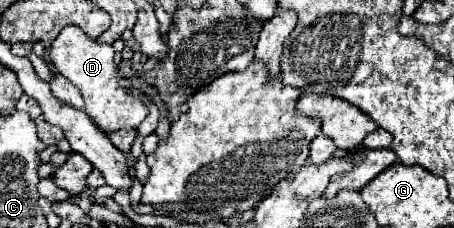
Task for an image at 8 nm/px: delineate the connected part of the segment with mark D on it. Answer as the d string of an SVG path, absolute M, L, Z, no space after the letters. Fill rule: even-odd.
M65 26L61 30L61 34L53 40L49 58L55 66L55 70L81 90L87 114L103 130L115 132L119 128L137 128L145 120L147 106L141 100L133 98L129 94L129 90L119 84L119 78L115 72L115 62L113 62L115 50L111 44L99 44L99 42L91 40L77 26Z

